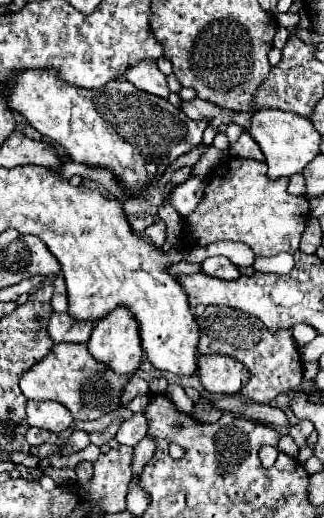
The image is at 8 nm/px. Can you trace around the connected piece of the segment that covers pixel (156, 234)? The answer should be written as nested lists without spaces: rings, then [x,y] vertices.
[[[157,220],[155,224],[151,224],[147,230],[145,230],[145,236],[147,240],[155,246],[155,248],[161,248],[163,242],[165,242],[165,222],[163,220]]]

